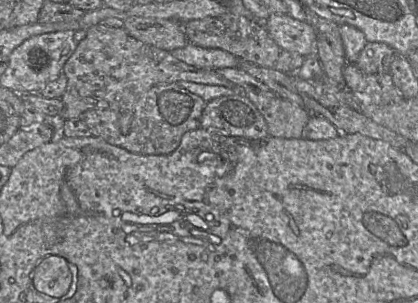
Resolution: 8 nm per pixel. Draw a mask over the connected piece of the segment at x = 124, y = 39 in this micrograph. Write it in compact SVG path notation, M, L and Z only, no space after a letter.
M103 23L87 30L86 37L77 44L62 73L67 78L67 87L61 97L62 119L78 119L82 113L91 109L109 109L116 113L123 135L130 132L135 103L156 85L190 81L233 88L233 84L215 70L188 65L169 51L135 39L124 28L108 27Z

